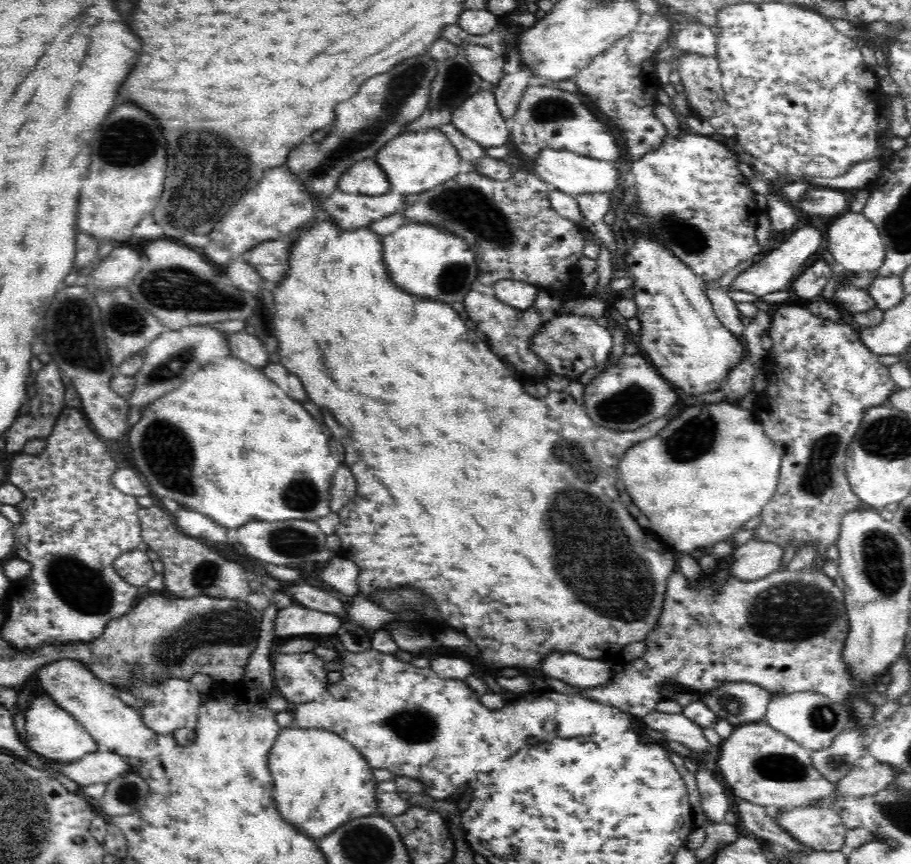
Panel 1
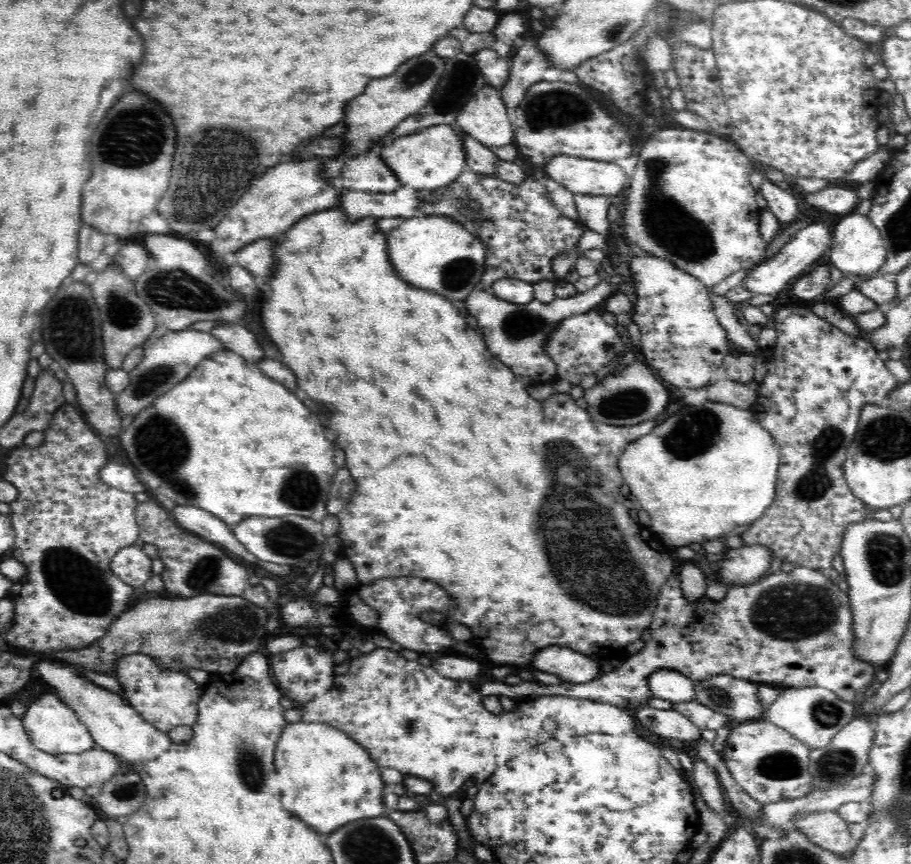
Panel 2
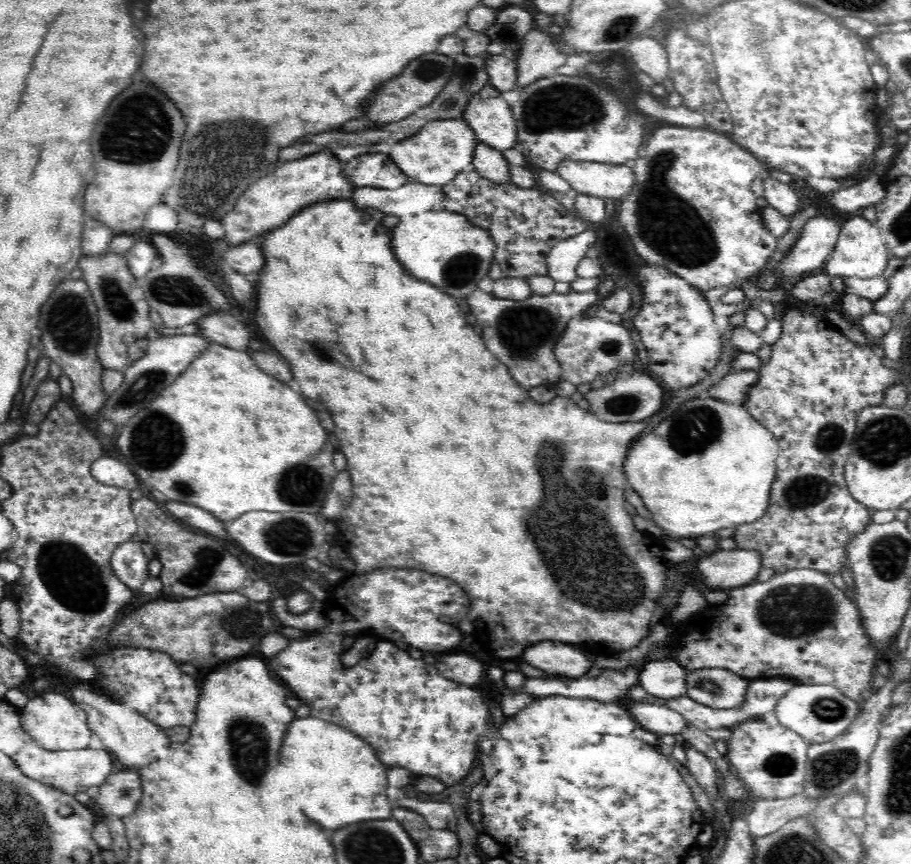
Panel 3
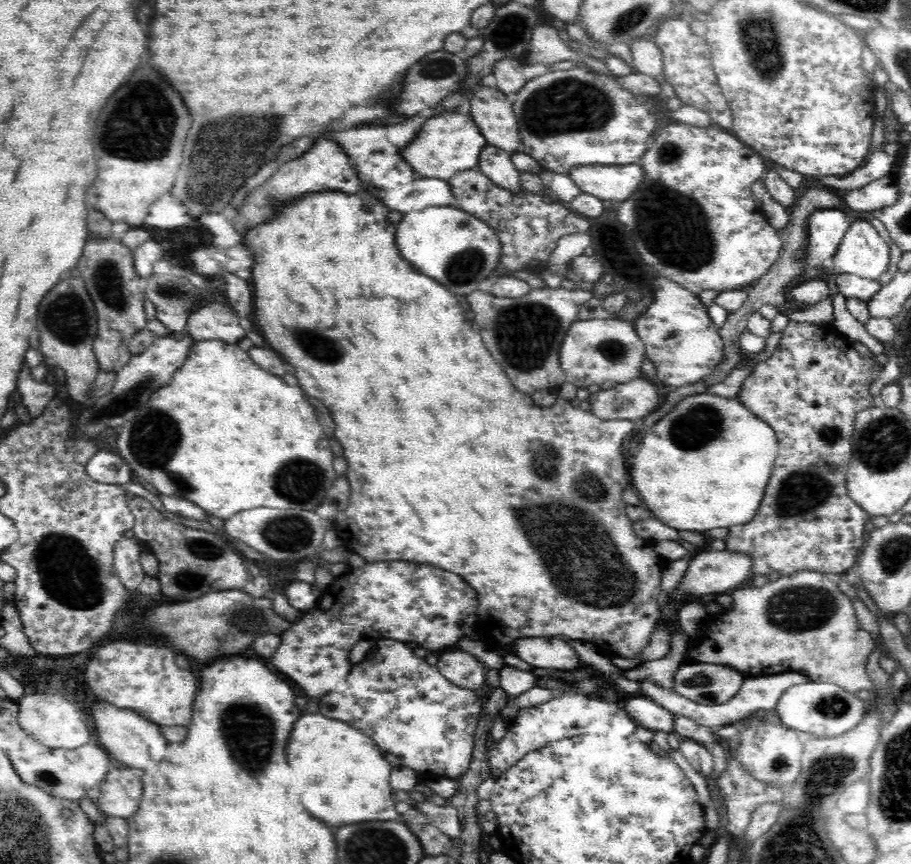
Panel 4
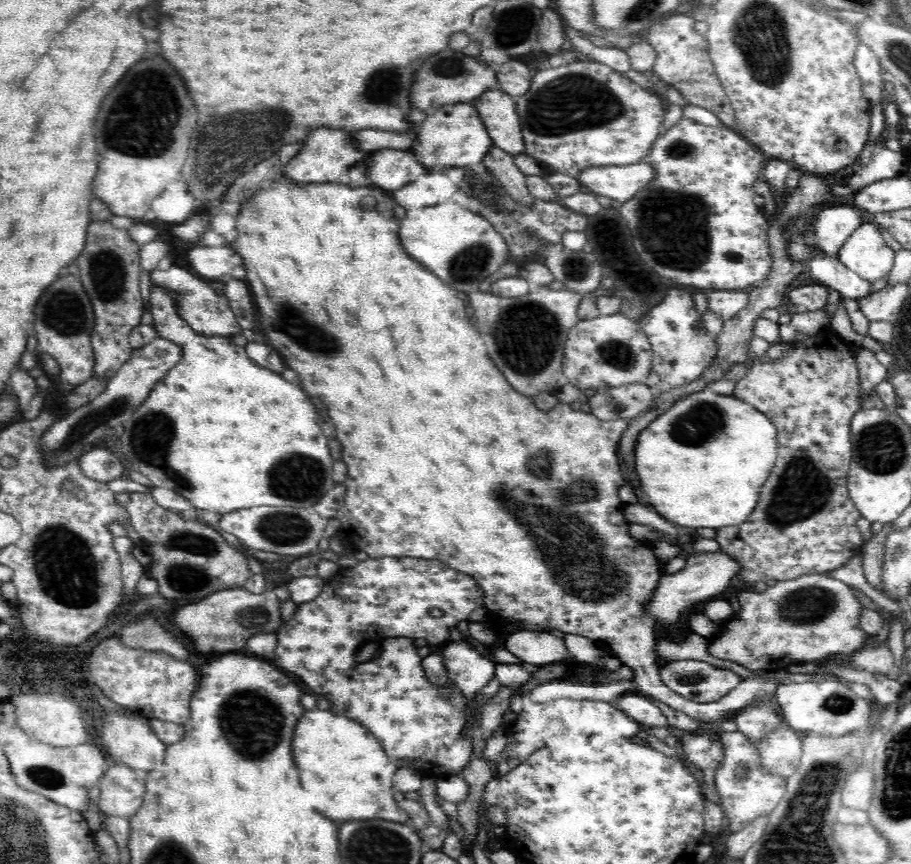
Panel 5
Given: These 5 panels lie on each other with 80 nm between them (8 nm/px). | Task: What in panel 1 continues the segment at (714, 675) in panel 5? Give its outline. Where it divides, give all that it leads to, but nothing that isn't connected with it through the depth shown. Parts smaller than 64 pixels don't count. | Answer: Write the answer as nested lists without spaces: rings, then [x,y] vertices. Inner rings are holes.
[[[723,682],[720,686],[700,694],[700,700],[712,710],[712,712],[716,713],[719,719],[726,720],[738,726],[763,722],[768,703],[773,695],[774,694],[769,690],[752,682]]]

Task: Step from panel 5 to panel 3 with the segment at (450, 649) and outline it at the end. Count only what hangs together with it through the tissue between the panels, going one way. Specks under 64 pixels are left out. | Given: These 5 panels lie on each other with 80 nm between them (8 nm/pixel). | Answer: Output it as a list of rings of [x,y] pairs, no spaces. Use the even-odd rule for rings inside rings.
[[[448,654],[442,656],[435,666],[442,676],[454,681],[473,686],[484,676],[482,660],[471,654]]]

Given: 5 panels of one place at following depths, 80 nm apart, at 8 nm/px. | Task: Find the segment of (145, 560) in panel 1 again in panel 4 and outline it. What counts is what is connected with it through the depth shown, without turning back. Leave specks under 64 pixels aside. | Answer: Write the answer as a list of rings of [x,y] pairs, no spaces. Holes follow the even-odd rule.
[[[136,537],[121,538],[114,547],[114,570],[128,590],[139,589],[145,572],[140,565],[140,553],[145,545]]]

